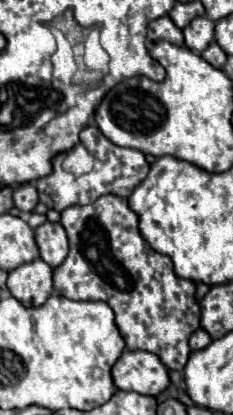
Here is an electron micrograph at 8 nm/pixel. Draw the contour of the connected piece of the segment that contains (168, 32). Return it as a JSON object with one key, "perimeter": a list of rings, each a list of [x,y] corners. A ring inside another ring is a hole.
{"perimeter":[[[163,16],[163,18],[153,20],[153,24],[149,24],[149,40],[151,42],[167,40],[171,44],[181,46],[183,44],[183,32],[171,22],[169,16]]]}

